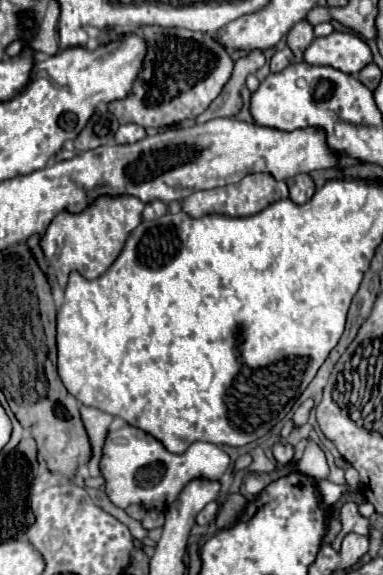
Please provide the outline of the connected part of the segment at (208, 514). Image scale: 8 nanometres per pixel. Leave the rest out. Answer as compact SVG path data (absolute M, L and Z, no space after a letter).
M217 502L207 504L207 506L197 514L197 524L199 524L199 526L207 526L207 524L211 524L211 522L215 520L217 512L219 512L219 504L217 504Z

